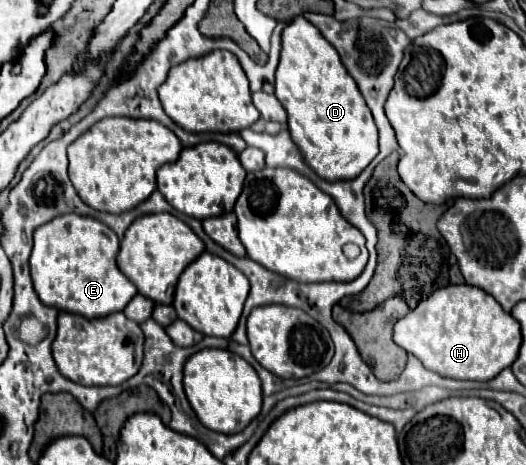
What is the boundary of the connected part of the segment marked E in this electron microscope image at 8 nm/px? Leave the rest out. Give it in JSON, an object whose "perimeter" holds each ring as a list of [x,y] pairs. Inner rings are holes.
{"perimeter":[[[66,213],[40,225],[34,231],[30,271],[42,303],[58,307],[60,311],[84,315],[86,319],[122,311],[136,295],[136,287],[116,265],[118,247],[120,241],[116,233],[92,217]]]}

